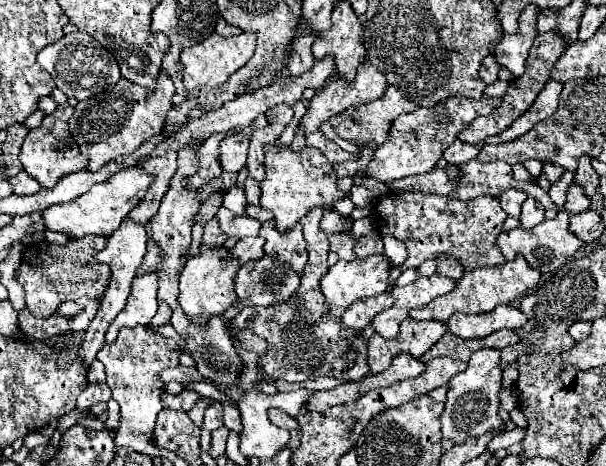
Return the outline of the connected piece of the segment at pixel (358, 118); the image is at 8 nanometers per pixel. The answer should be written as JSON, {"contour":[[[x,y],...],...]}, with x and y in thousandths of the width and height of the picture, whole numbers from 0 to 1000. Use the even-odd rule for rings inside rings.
{"contour":[[[640,187],[634,195],[630,208],[624,208],[620,217],[607,217],[607,221],[594,221],[587,230],[574,230],[574,238],[561,242],[561,247],[551,247],[545,255],[551,281],[564,294],[564,298],[574,298],[587,311],[601,311],[601,315],[611,315],[611,320],[620,320],[627,315],[637,298],[640,298],[640,281],[647,273],[647,260],[663,247],[663,242],[680,242],[690,225],[673,217],[673,208],[667,204],[667,195],[660,195],[657,187]]]}

